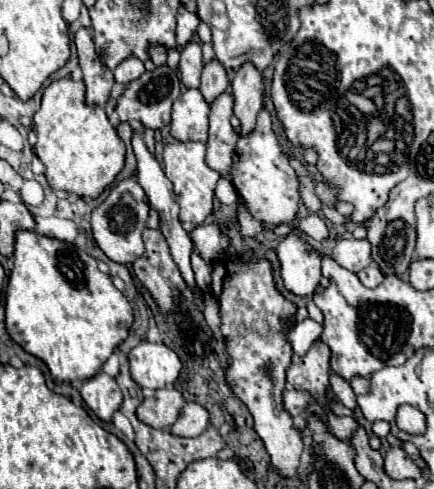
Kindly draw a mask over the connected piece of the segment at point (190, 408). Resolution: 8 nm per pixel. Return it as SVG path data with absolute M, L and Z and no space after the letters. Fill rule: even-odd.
M190 401L184 405L176 423L170 427L170 431L180 437L196 437L208 427L208 423L210 423L208 411L204 407L200 407L198 403Z

